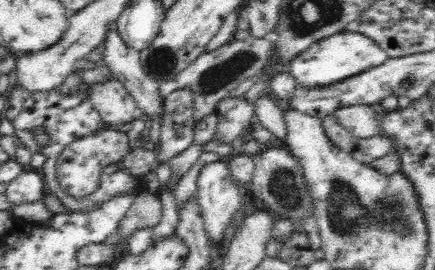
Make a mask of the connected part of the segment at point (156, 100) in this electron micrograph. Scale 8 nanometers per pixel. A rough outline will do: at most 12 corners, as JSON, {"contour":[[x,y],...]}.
{"contour":[[115,28],[103,64],[152,120],[163,115],[159,81],[144,73],[140,52]]}

